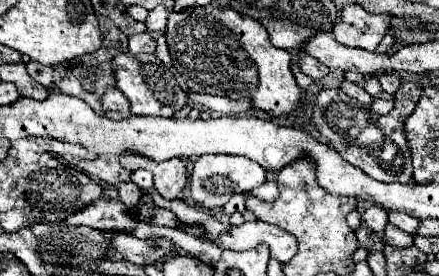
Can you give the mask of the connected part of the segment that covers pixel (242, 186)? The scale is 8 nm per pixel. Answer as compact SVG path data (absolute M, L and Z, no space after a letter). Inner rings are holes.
M201 155L193 163L193 171L189 177L189 195L191 195L191 201L195 203L195 207L217 209L217 207L225 205L231 199L231 195L251 191L251 189L259 187L261 183L265 183L265 169L259 163L249 161L247 157Z

